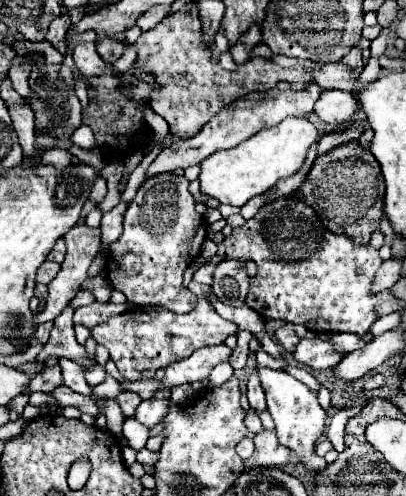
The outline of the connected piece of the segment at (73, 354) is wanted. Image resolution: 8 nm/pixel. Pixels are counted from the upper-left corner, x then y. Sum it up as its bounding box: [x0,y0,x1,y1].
[48,303,88,365]

